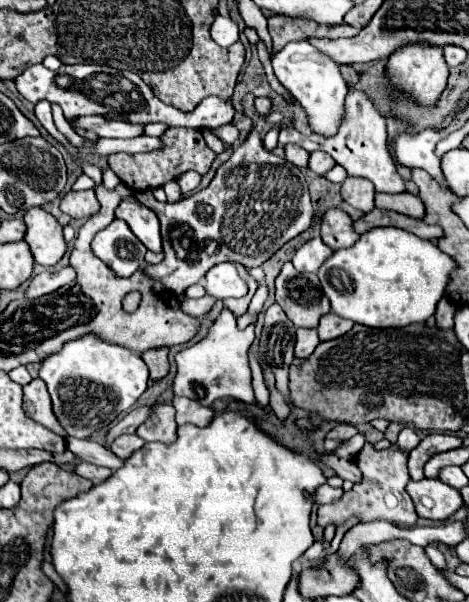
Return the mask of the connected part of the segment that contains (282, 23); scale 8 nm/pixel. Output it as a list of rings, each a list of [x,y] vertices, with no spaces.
[[[271,16],[269,18],[269,34],[273,40],[273,54],[269,58],[275,56],[275,52],[279,52],[287,42],[291,40],[307,40],[307,38],[349,38],[355,36],[359,30],[349,26],[349,24],[339,24],[339,26],[321,26],[315,22],[307,22],[307,20],[299,20],[299,18],[287,18],[287,16]]]

